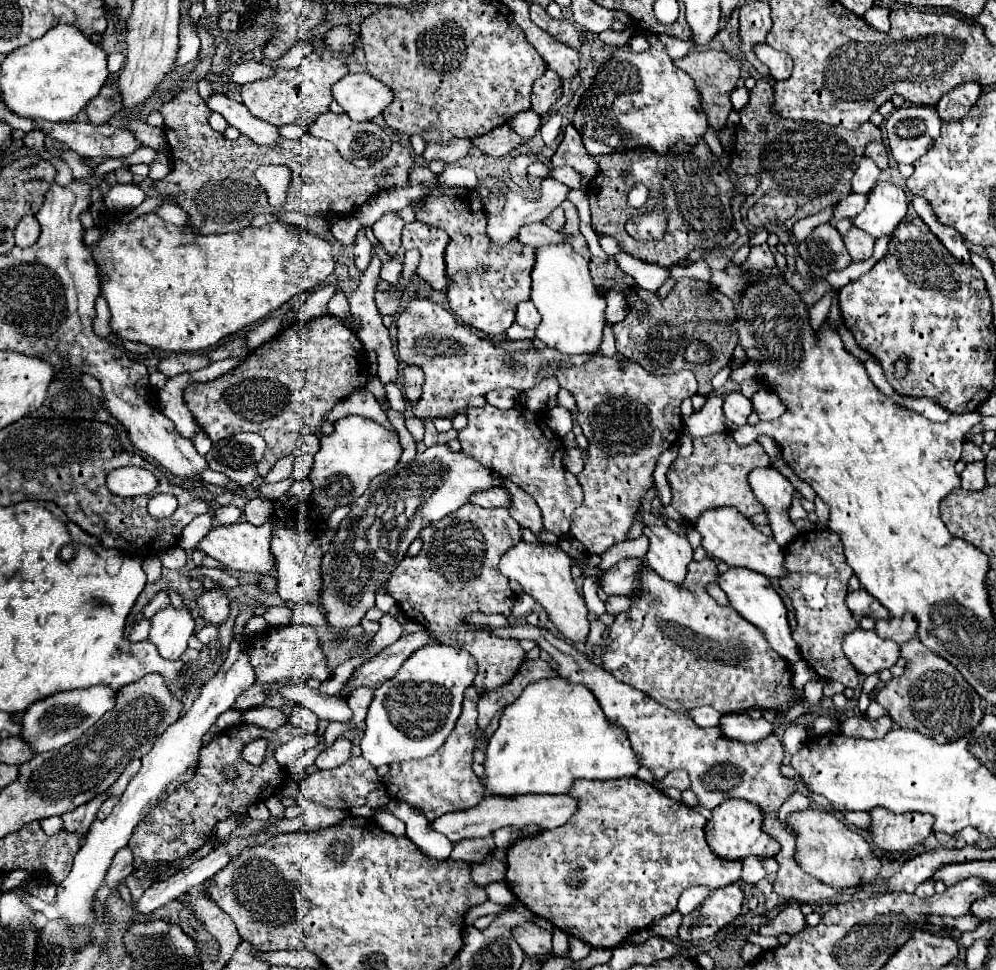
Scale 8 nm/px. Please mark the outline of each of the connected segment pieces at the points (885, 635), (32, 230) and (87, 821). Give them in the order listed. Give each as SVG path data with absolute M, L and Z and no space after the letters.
M905 614L903 618L879 620L875 634L883 640L893 640L897 644L905 644L917 636L917 620L913 614Z
M23 216L15 228L15 244L21 248L33 246L41 234L41 226L35 216Z
M101 794L101 796L93 798L89 804L83 804L81 808L77 808L73 812L65 812L65 816L61 816L63 830L77 832L81 838L85 838L87 832L89 832L91 822L95 820L95 814L101 808L101 804L103 804L105 798L107 798L107 794Z

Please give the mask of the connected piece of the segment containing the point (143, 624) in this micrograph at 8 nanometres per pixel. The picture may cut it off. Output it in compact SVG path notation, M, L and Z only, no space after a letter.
M139 620L139 622L135 624L135 628L131 630L131 634L129 634L129 640L131 640L131 642L141 642L141 640L147 640L149 628L151 628L151 622L149 622L149 620Z

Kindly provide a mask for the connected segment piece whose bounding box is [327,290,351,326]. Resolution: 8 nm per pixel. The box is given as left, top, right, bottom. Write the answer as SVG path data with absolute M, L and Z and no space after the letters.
M337 290L335 296L327 302L327 312L333 314L333 316L339 316L341 320L347 322L349 326L349 318L351 318L351 312L349 312L349 302L347 302L347 294L343 290Z

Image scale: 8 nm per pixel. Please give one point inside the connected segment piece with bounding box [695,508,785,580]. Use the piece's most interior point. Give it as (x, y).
(727, 535)

